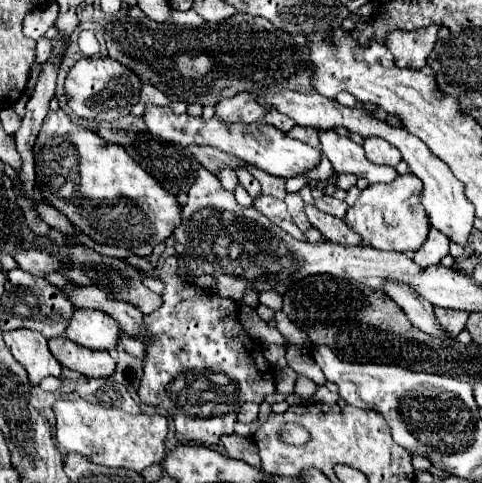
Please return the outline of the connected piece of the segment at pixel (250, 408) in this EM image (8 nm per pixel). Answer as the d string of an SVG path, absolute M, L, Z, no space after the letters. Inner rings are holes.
M245 403L245 405L241 407L237 419L239 419L241 423L253 423L253 421L257 419L257 415L259 415L259 405L257 405L257 403Z

